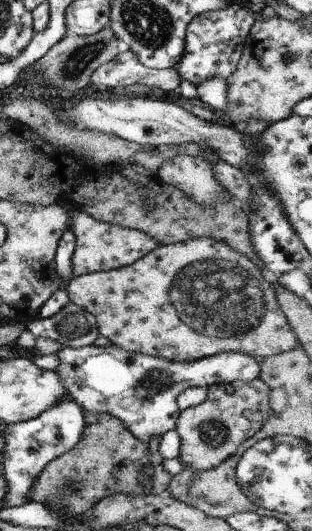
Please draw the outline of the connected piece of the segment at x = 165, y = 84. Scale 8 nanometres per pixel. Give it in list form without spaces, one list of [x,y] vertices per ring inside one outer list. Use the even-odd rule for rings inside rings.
[[[128,50],[98,67],[92,74],[91,87],[109,92],[138,83],[173,94],[178,91],[180,81],[176,68],[149,68],[132,50]]]

